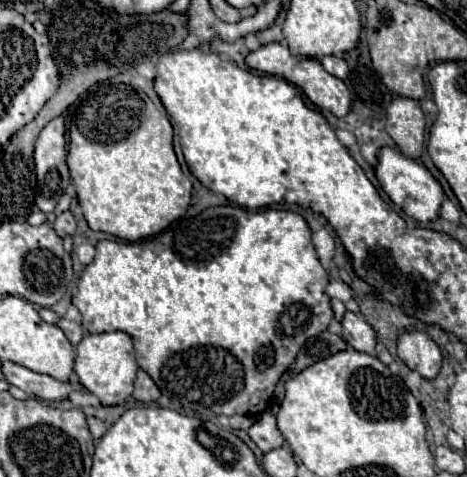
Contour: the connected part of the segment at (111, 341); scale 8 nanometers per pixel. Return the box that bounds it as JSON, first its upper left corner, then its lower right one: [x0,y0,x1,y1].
[74,332,138,406]

